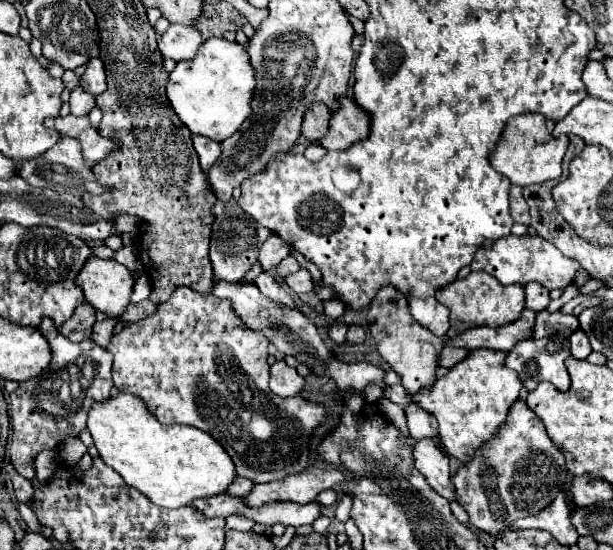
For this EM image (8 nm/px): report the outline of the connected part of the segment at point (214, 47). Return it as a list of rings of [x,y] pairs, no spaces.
[[[224,37],[204,41],[190,61],[178,61],[168,77],[166,95],[180,121],[194,133],[222,143],[234,135],[244,119],[252,115],[250,99],[256,87],[250,57],[240,43],[230,43]]]

